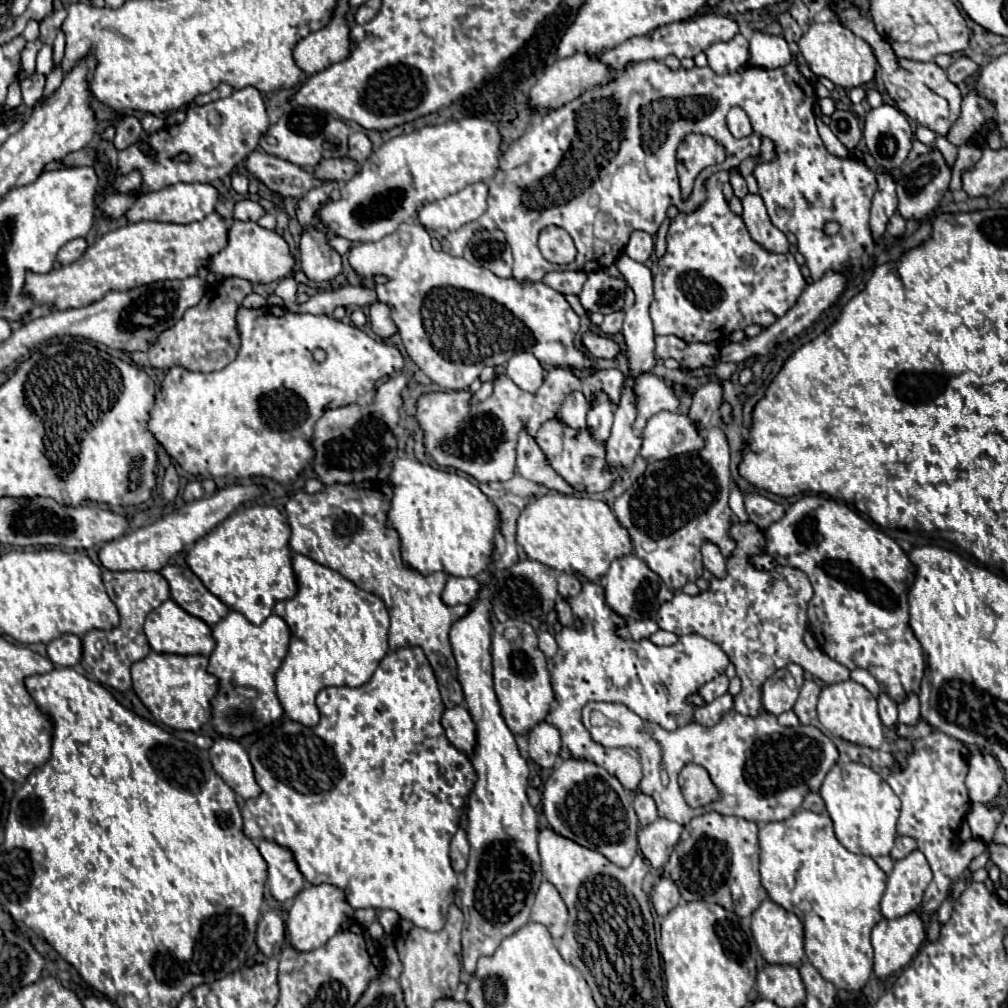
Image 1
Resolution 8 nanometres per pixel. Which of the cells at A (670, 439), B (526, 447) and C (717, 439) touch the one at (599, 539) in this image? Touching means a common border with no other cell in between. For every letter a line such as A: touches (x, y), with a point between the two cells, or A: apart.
A: apart
B: touches (561, 492)
C: touches (625, 528)

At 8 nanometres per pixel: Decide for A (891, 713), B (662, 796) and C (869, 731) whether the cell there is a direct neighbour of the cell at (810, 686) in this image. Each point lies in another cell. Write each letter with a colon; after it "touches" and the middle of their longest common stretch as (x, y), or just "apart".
A: apart
B: touches (807, 724)
C: touches (816, 703)

